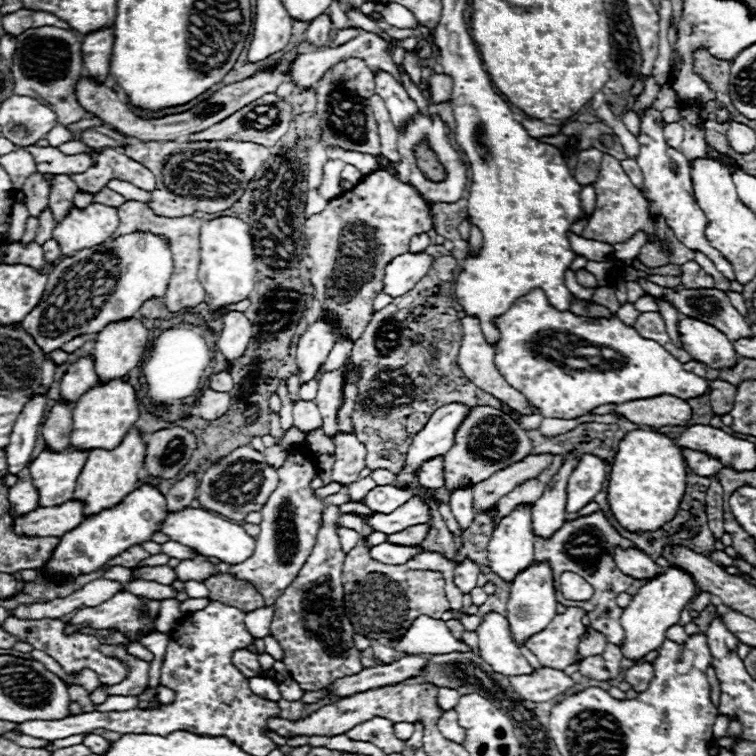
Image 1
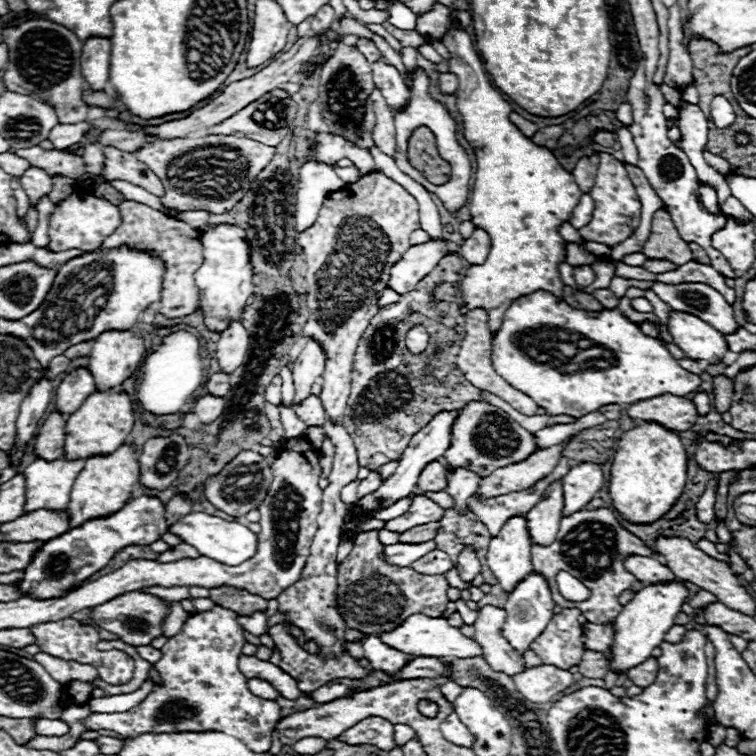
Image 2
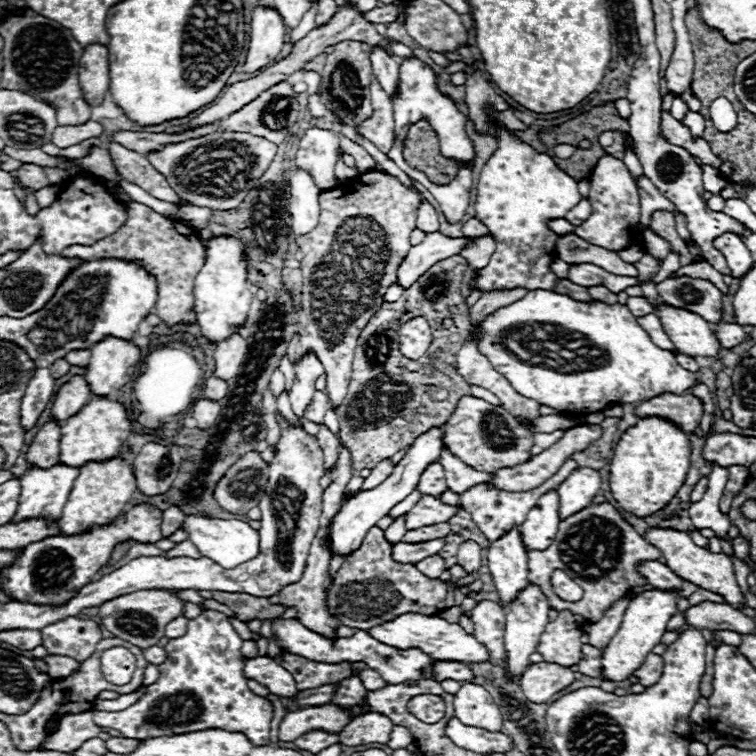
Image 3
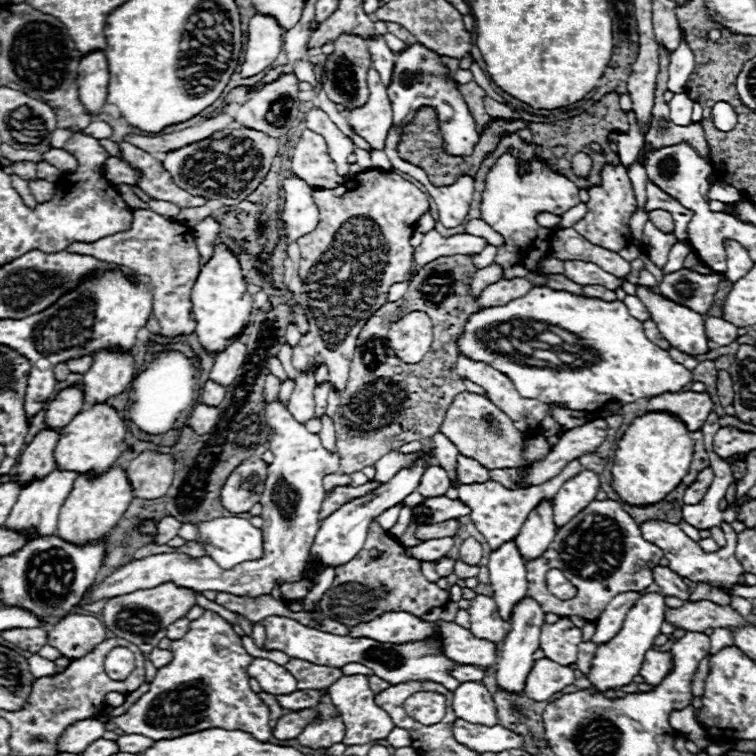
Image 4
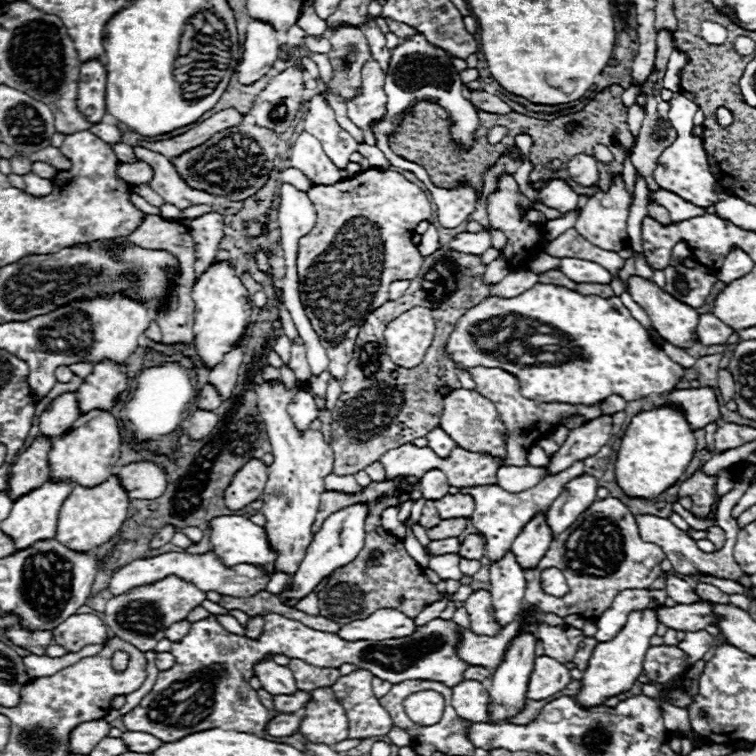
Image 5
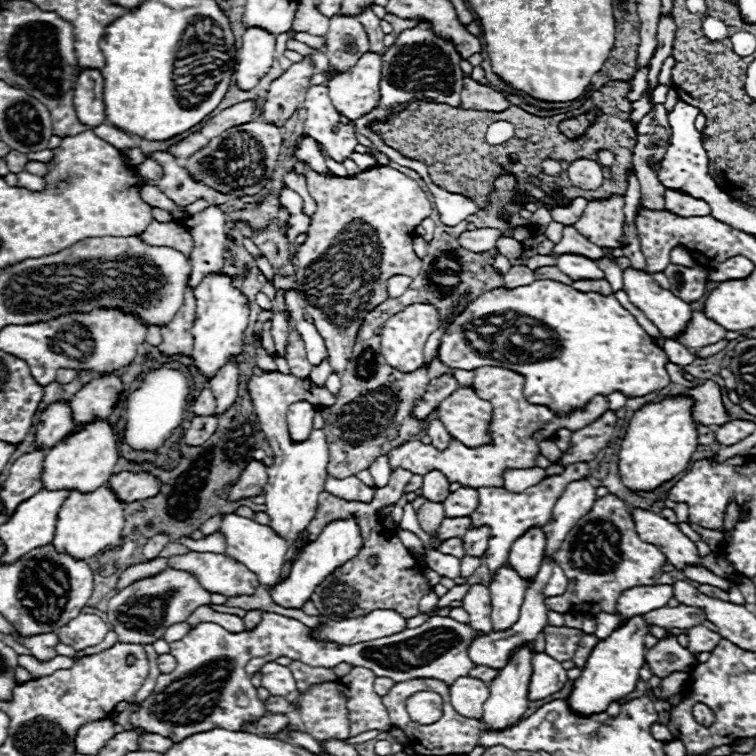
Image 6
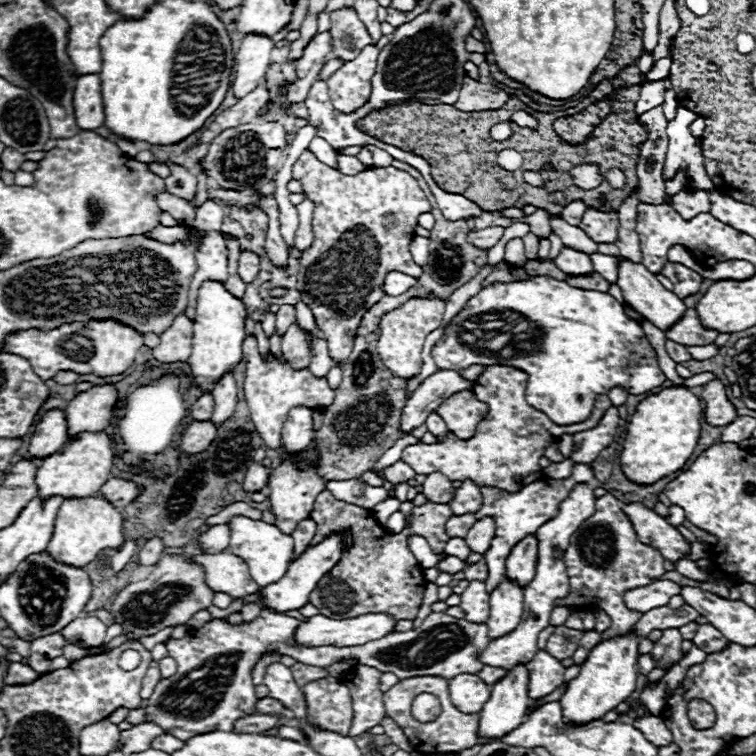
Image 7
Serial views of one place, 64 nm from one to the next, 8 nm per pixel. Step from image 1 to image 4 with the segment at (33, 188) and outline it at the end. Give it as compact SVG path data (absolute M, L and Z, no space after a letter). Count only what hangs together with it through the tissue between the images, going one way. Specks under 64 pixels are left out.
M14 162L12 170L14 170L14 174L18 174L20 178L24 178L26 182L38 178L38 176L36 176L36 164L34 164L34 162Z

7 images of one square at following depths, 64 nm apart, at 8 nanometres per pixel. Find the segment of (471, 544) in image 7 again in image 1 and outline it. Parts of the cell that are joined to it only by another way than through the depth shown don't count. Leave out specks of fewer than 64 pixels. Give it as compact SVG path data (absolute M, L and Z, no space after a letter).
M462 560L454 570L454 584L460 588L462 594L470 594L472 588L476 588L478 574L480 574L480 568L474 562Z

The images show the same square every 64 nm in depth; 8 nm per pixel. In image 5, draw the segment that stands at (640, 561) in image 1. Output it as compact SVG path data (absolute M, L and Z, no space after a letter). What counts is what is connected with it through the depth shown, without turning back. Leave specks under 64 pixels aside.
M666 576L664 582L666 582L666 588L664 588L666 594L670 598L674 598L678 604L692 604L692 602L700 600L696 596L696 592L690 588L690 584L684 582L682 578L678 578L678 576Z

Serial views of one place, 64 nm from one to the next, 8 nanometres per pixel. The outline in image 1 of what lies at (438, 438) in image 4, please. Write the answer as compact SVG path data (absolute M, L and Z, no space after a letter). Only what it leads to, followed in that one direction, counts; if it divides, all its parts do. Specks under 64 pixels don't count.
M472 486L464 488L464 490L456 490L450 494L450 506L452 506L452 514L456 516L460 530L468 530L472 520L474 520L474 512L472 512Z

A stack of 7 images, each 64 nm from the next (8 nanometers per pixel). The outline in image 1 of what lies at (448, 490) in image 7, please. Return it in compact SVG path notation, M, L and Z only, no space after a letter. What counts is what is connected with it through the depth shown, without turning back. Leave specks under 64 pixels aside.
M436 456L432 460L426 460L418 470L418 482L424 488L442 488L444 486L444 468L442 468L442 456Z

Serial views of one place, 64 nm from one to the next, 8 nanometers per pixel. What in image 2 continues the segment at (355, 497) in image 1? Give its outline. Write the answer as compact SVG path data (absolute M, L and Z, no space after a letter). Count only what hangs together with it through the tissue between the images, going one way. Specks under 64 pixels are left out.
M372 470L368 478L360 480L360 484L358 484L358 490L356 490L358 498L364 498L366 494L372 494L372 492L376 492L376 490L380 488L380 484L382 484L382 480L380 480L378 472L374 472L374 470Z

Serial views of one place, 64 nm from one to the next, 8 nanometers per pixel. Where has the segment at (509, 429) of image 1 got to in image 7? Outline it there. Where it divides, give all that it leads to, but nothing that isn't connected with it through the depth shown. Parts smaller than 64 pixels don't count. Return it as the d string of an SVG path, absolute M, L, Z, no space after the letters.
M462 390L444 400L436 414L440 414L452 434L456 434L460 440L470 440L476 426L486 418L488 406L480 402L472 390Z

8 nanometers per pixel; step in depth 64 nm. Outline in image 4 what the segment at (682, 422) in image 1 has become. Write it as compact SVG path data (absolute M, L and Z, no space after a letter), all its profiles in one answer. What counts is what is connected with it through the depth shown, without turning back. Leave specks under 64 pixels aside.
M672 392L672 394L660 394L648 400L646 412L666 412L676 418L680 418L690 432L700 430L706 416L714 408L708 394L698 392Z

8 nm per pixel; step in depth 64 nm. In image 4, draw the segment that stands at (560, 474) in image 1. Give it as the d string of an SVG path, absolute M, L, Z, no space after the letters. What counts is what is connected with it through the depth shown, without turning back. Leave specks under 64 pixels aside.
M542 500L542 504L538 504L534 512L528 514L528 520L520 528L520 534L516 536L516 546L524 560L532 560L546 552L546 548L554 540L554 534L556 524L552 500Z

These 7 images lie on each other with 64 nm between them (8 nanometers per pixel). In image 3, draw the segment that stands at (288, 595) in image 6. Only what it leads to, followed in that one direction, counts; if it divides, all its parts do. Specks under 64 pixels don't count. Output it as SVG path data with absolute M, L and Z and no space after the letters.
M442 426L440 428L430 428L428 432L420 434L412 446L406 448L406 454L404 458L400 460L400 464L394 468L394 472L388 476L388 480L384 480L384 484L376 486L372 492L360 492L358 496L350 498L344 502L344 508L338 512L338 516L334 518L334 524L332 524L332 550L334 552L340 552L344 556L348 556L352 550L360 548L368 528L372 528L384 514L388 514L388 510L392 506L396 506L398 502L402 502L412 490L416 490L418 486L418 480L420 480L420 474L424 472L424 468L428 468L428 464L436 462L442 454L442 448L444 448L444 434L442 434Z

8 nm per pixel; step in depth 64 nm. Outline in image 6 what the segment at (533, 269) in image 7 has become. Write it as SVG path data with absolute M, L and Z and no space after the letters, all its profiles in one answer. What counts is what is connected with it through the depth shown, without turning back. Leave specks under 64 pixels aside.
M544 266L544 268L538 268L534 270L534 276L540 278L540 280L556 280L556 282L564 282L564 284L572 284L572 278L568 278L566 274L562 274L556 266Z

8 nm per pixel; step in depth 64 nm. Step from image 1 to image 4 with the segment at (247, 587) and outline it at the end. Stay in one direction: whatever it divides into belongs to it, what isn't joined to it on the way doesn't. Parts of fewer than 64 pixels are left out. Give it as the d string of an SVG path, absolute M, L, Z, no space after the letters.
M218 592L214 602L224 606L230 612L236 612L236 614L244 616L250 622L260 622L260 620L264 620L268 616L290 616L294 620L300 620L302 624L310 624L310 626L318 628L310 620L310 616L306 612L290 612L286 602L274 600L270 594L268 596L260 596L260 598L250 598L250 596L232 596L232 594Z

